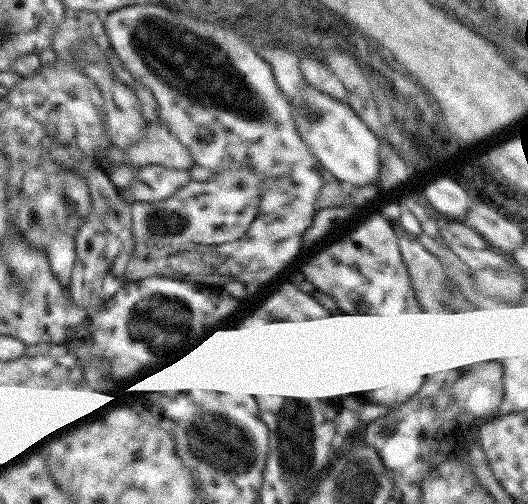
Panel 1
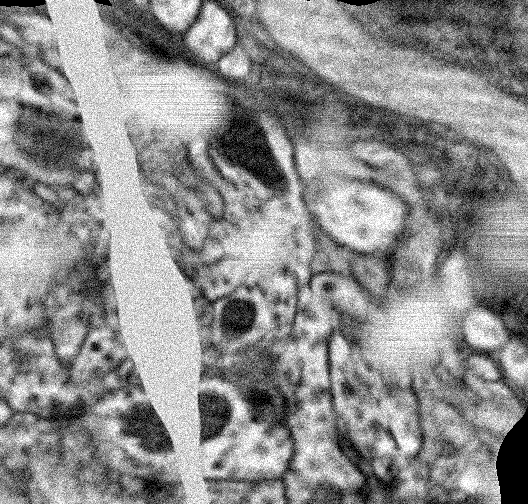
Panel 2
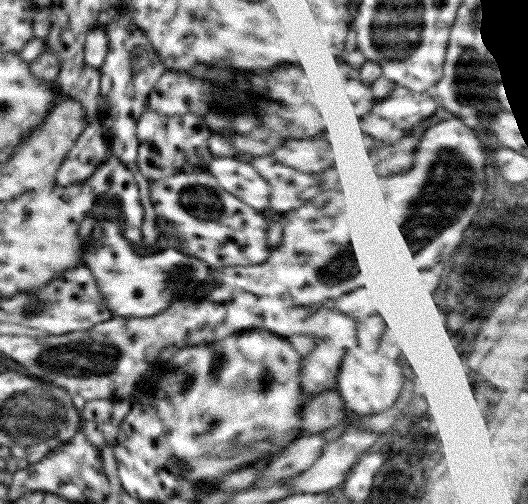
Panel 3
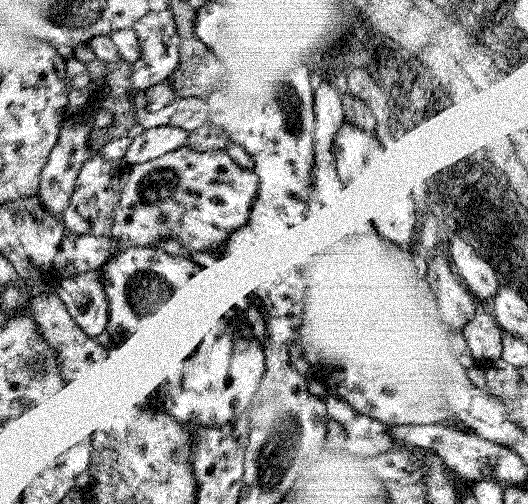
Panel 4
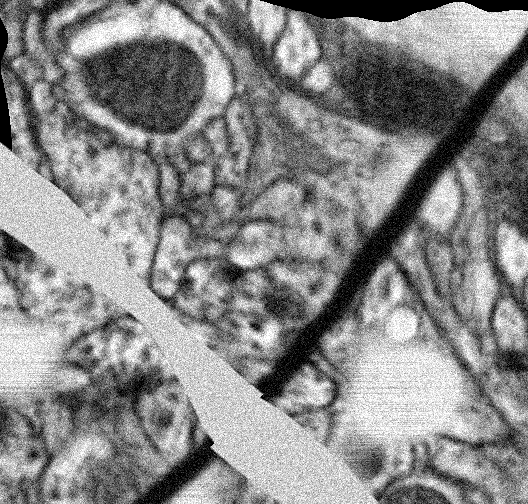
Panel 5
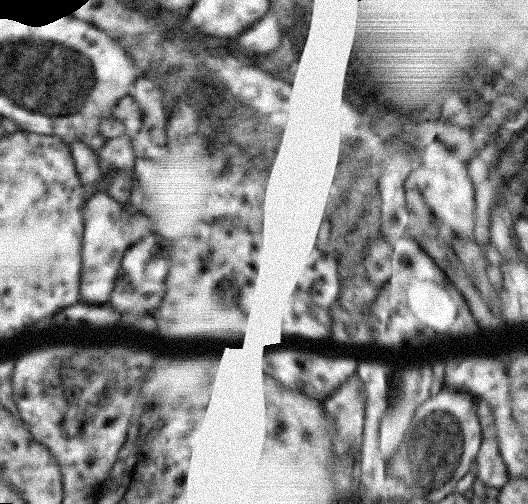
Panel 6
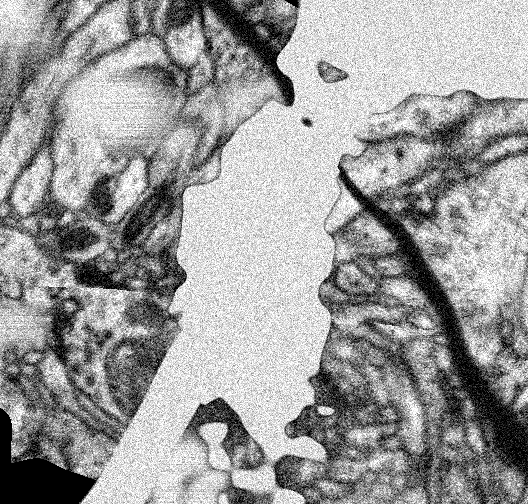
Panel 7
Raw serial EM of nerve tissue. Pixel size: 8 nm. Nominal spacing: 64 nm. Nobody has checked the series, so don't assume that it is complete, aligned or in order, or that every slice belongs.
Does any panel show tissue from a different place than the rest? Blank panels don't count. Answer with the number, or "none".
7

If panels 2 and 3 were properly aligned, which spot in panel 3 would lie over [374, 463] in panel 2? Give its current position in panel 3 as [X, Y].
[137, 409]

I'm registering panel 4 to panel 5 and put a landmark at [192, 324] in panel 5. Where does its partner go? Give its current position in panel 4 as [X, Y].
[81, 240]

